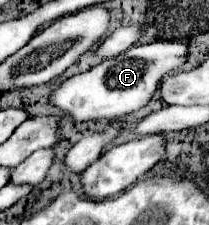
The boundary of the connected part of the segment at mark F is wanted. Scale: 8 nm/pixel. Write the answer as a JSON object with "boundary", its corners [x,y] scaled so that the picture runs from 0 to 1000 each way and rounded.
{"boundary":[[[727,187],[689,204],[641,204],[526,267],[478,276],[469,293],[364,329],[306,356],[230,436],[230,453],[335,507],[354,542],[421,542],[421,533],[545,533],[565,516],[651,498],[679,480],[718,427],[746,409],[785,329],[861,302],[890,267],[890,196],[871,187]]]}

